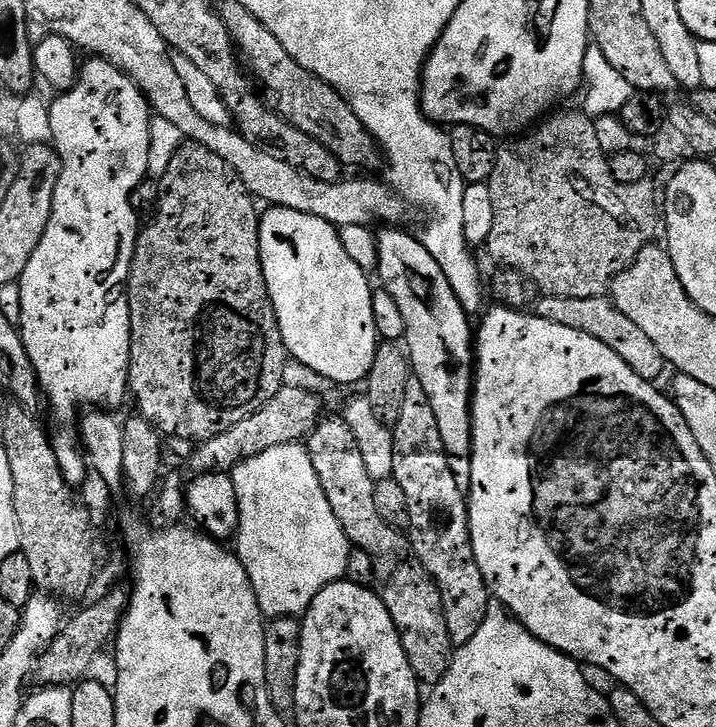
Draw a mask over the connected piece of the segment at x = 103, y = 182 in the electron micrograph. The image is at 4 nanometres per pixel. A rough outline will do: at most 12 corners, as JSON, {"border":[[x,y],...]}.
{"border":[[88,58],[50,104],[18,331],[66,482],[128,383],[148,99]]}

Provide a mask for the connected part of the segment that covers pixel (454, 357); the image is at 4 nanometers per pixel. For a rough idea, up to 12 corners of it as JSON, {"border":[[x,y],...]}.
{"border":[[388,226],[379,283],[440,448],[472,469],[474,328],[419,235]]}

